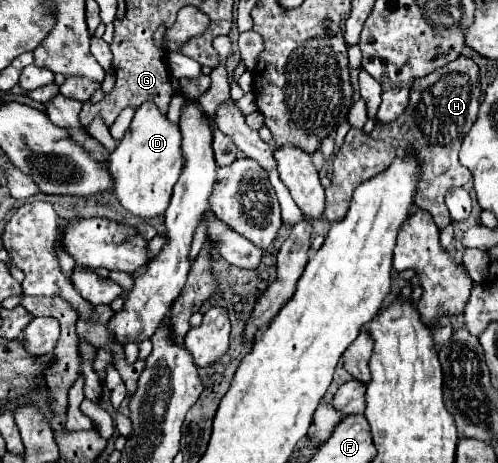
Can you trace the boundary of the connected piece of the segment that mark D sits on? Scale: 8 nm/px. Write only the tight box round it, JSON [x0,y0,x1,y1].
[109,101,185,219]

